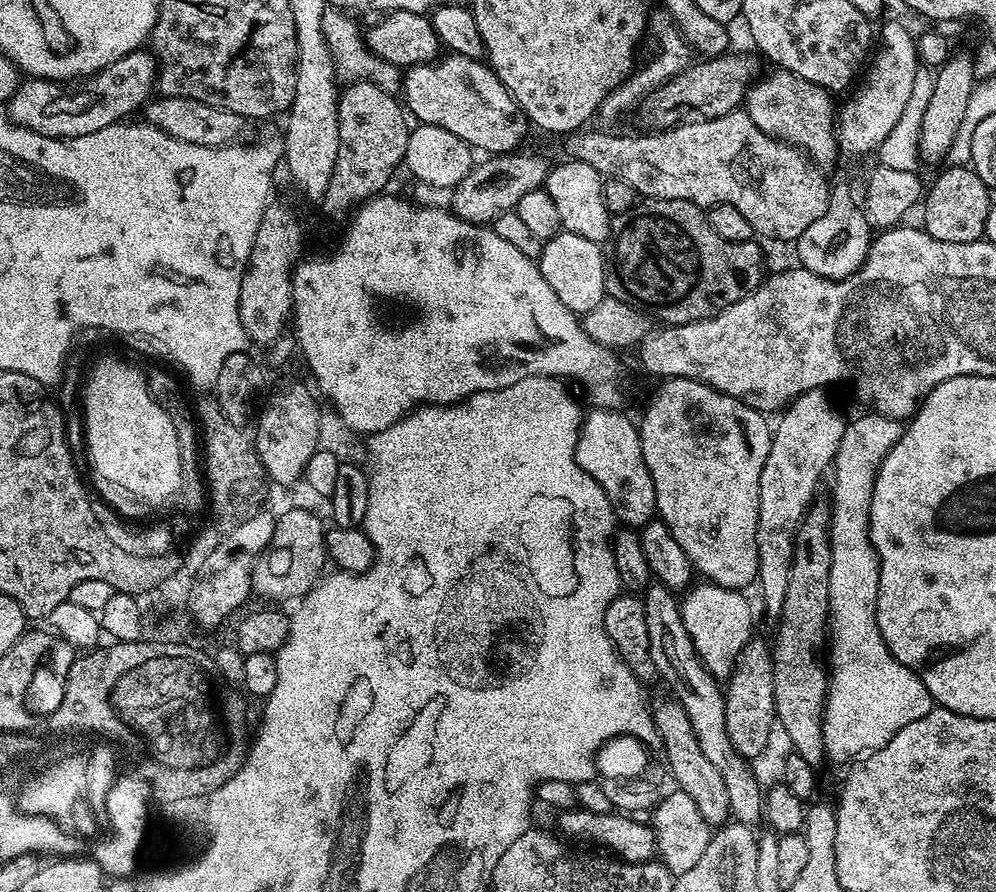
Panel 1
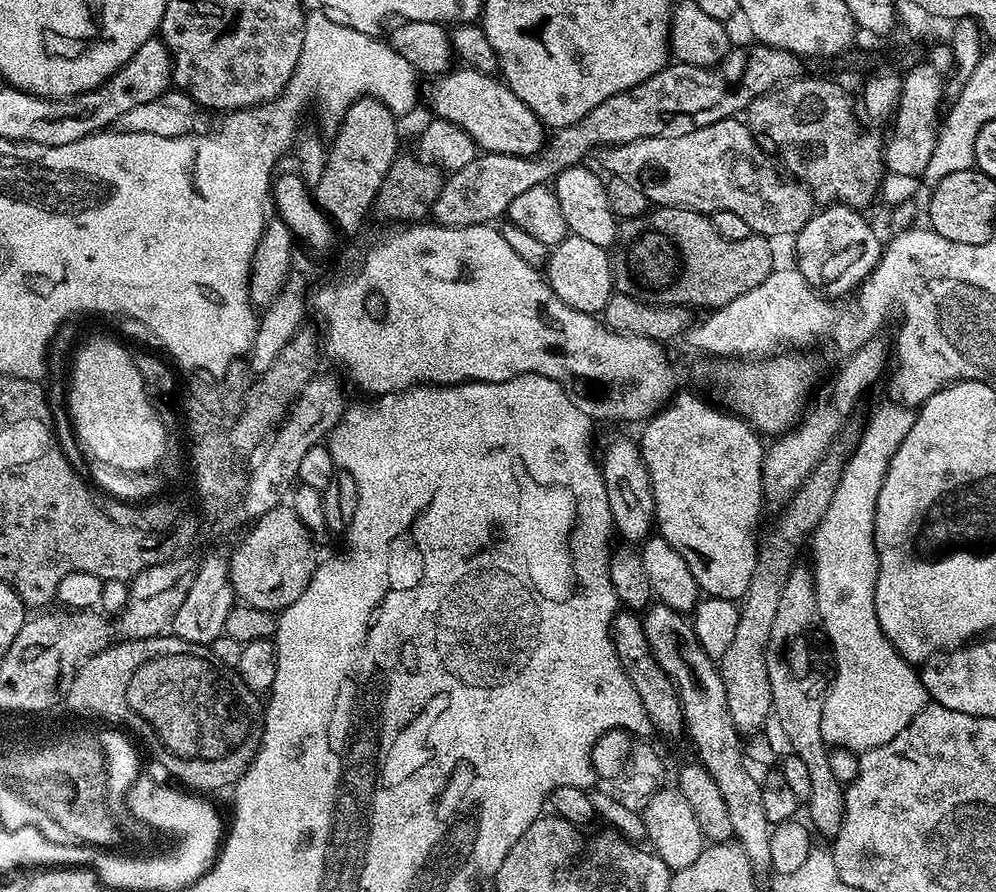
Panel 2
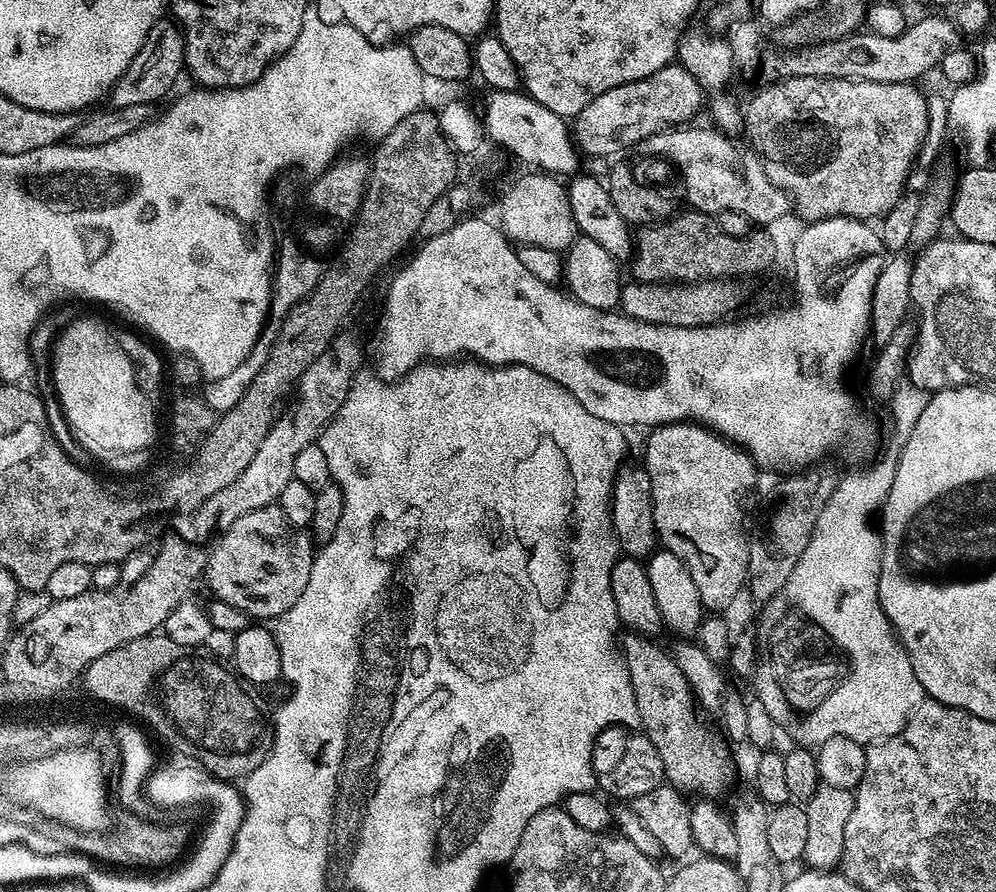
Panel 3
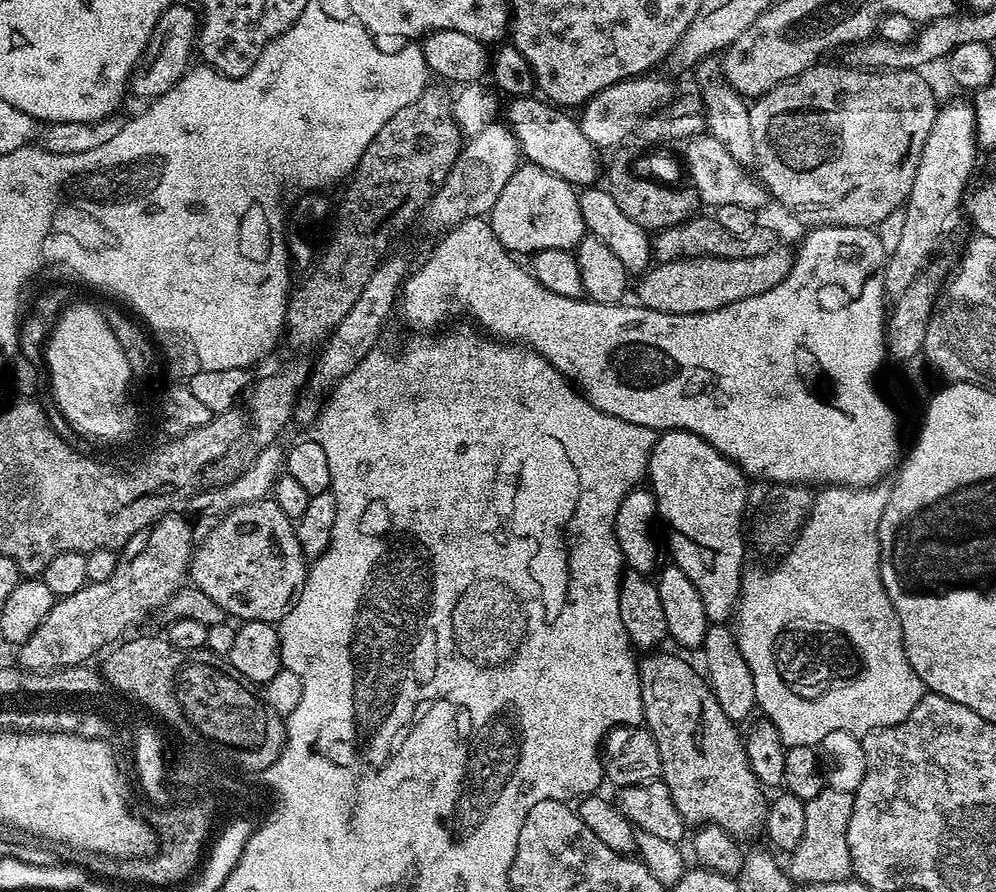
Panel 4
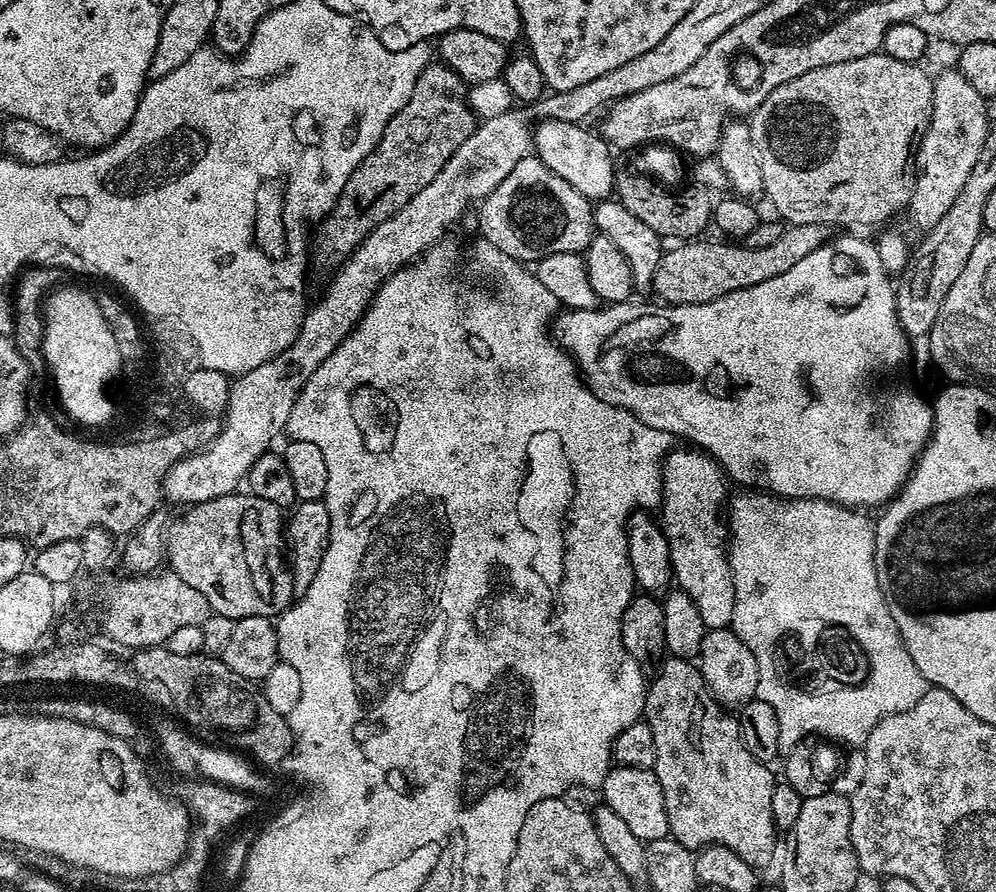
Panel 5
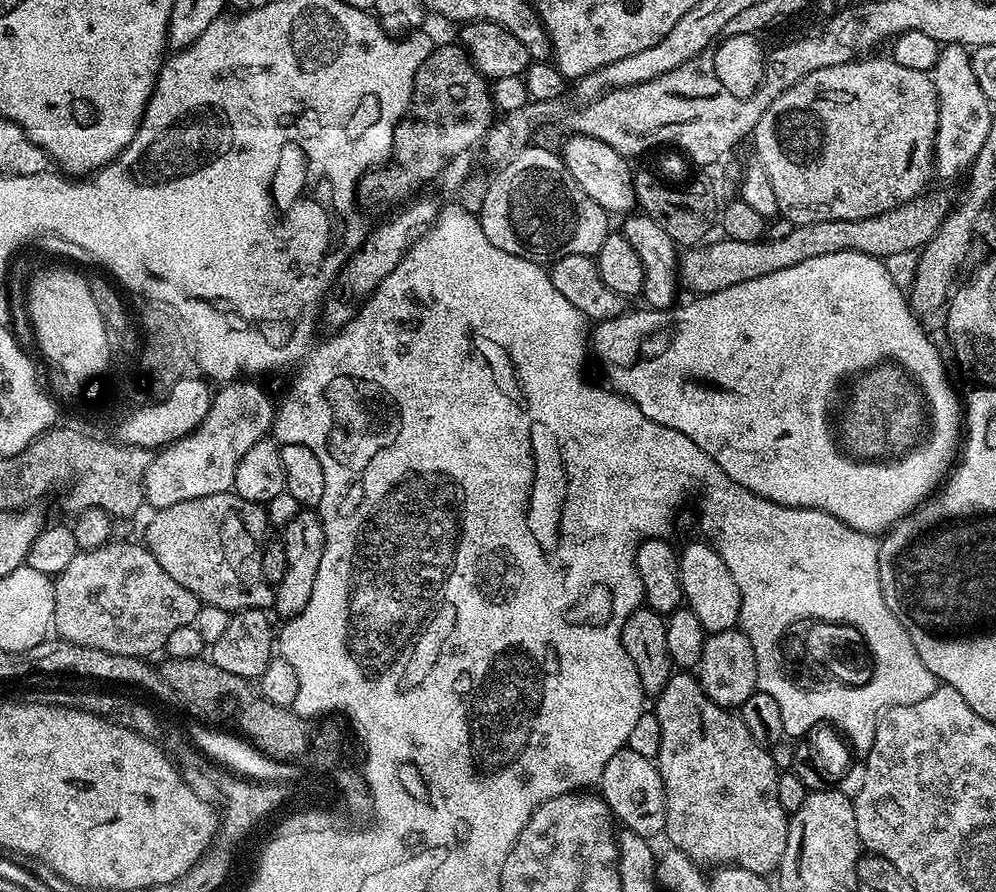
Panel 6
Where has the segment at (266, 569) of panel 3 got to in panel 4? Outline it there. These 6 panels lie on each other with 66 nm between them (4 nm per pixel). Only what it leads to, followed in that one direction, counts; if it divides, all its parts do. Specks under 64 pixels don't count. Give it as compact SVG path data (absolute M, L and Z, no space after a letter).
M272 498L238 505L217 519L208 537L190 556L190 580L229 617L276 624L304 589L309 563L298 546L296 526Z

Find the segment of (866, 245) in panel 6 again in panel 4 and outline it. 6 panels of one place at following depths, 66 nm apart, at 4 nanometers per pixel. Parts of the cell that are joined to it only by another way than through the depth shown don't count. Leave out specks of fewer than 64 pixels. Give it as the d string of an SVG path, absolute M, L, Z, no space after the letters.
M777 246L774 250L758 254L754 258L701 254L679 260L666 260L649 267L648 271L635 281L634 300L643 308L666 314L702 314L718 310L730 302L766 294L766 290L774 290L774 286L778 286L778 282L782 282L782 278L790 274L793 259L791 251L787 252L784 246Z

